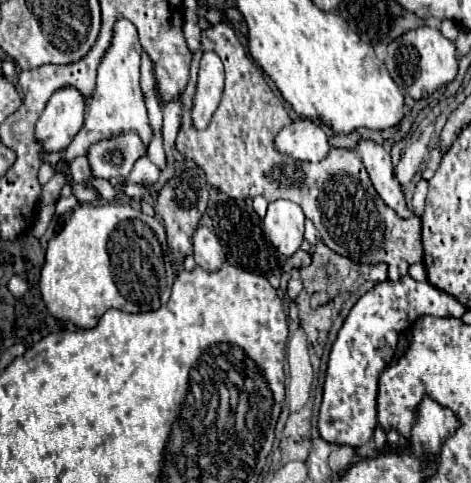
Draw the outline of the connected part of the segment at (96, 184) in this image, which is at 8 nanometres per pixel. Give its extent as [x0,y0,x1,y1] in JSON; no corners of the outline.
[86,179,116,201]

